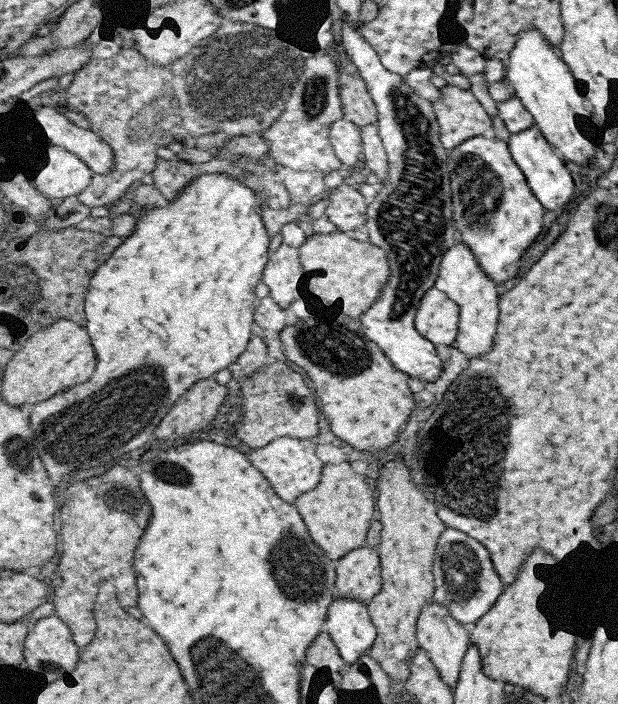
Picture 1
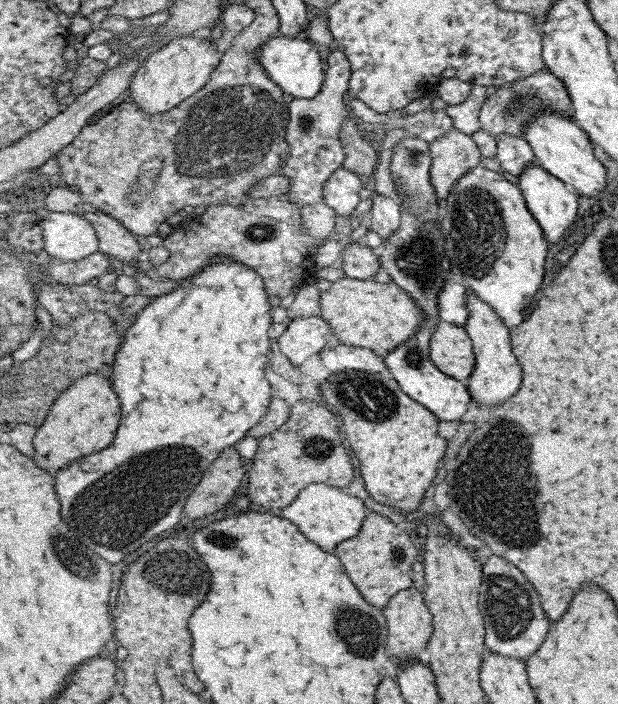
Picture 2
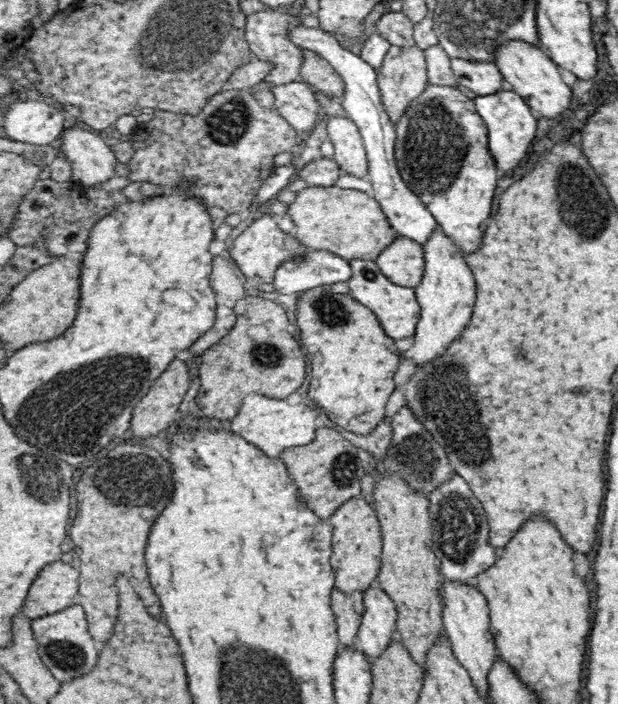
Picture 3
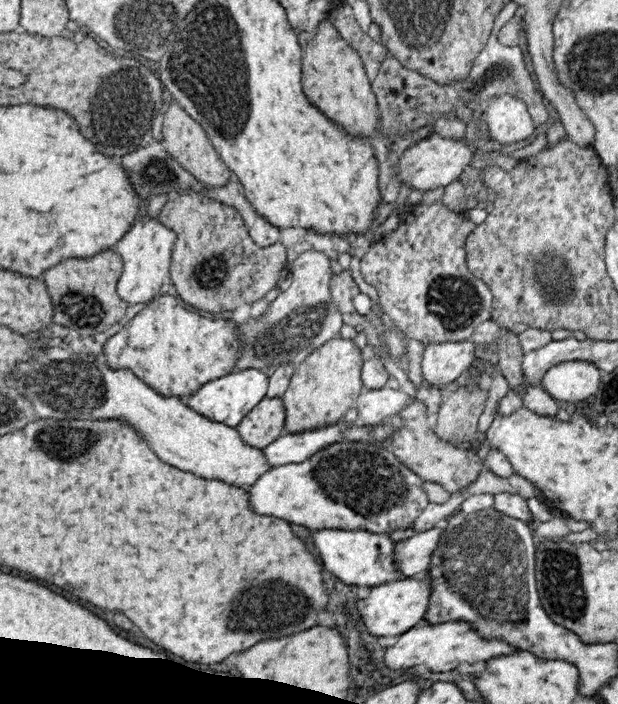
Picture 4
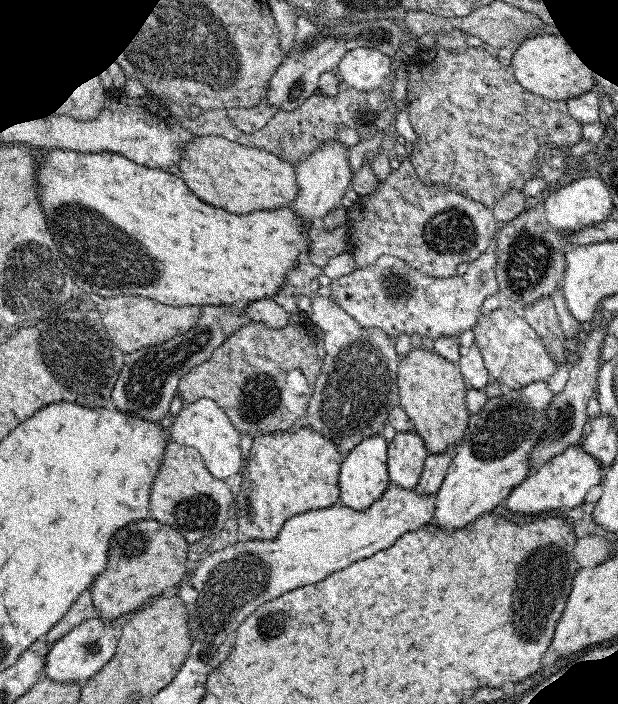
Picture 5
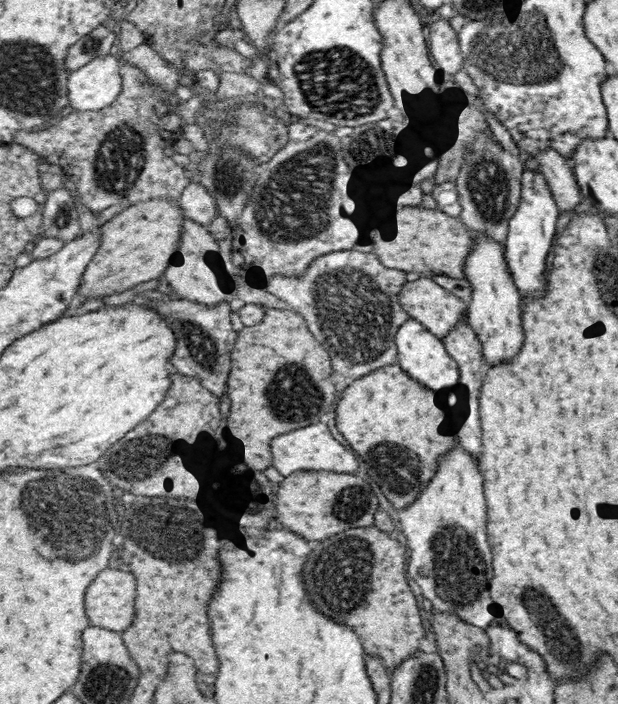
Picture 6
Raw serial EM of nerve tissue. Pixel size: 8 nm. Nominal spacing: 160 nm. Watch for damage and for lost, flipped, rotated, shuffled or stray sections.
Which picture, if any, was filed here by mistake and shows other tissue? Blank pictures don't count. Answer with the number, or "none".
none

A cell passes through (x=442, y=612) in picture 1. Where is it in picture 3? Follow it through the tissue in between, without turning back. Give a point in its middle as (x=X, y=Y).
(x=464, y=611)

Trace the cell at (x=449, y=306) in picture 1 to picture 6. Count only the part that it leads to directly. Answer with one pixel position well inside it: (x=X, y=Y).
(x=439, y=310)

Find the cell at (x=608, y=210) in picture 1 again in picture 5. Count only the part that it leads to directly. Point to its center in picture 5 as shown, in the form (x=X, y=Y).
(x=301, y=674)

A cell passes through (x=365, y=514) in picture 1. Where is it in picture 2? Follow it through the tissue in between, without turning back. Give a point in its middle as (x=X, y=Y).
(x=382, y=560)

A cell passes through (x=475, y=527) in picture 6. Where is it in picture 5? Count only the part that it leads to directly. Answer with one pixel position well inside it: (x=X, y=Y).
(x=225, y=586)

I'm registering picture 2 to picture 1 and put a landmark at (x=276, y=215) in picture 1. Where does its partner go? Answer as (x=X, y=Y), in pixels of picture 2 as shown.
(x=280, y=265)

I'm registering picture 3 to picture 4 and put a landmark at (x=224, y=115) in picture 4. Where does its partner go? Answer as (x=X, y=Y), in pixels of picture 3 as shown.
(x=118, y=389)

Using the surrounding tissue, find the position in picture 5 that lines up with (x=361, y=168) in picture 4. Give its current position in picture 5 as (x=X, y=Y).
(x=287, y=208)

